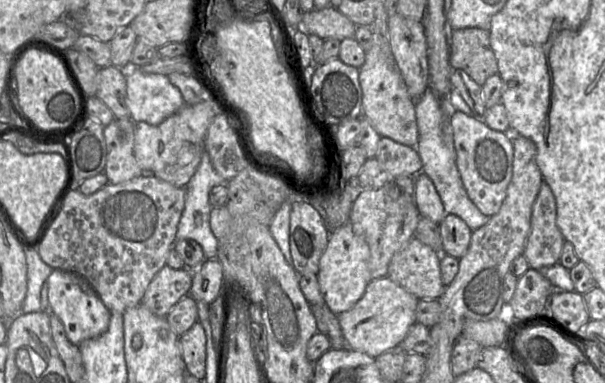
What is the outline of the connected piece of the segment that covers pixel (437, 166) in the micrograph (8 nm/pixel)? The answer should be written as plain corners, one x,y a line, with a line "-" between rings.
428,87
416,101
416,121
419,135
416,150
422,161
422,172
435,185
445,213
457,215
474,231
486,224
492,216
484,215
469,198
456,165
453,129
451,127
450,134
443,133
444,120
445,109
442,106
442,101

